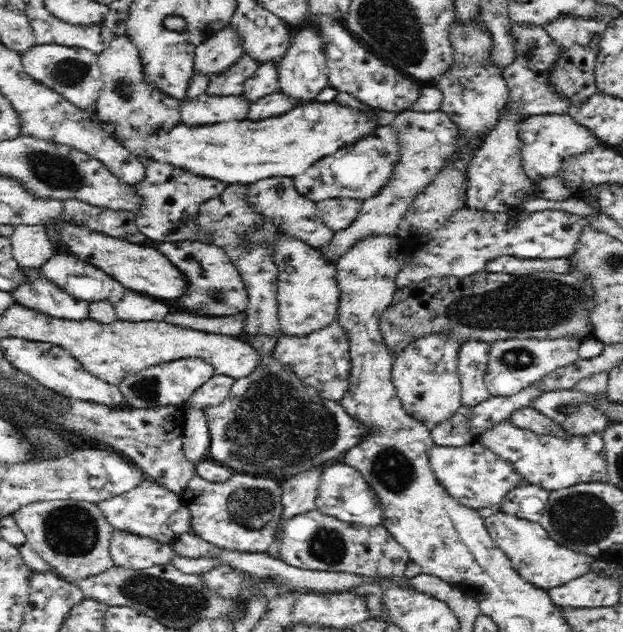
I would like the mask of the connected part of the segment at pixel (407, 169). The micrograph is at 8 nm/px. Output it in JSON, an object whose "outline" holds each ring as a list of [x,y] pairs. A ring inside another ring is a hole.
{"outline":[[[406,109],[398,115],[394,126],[400,130],[402,155],[400,155],[400,163],[398,163],[392,181],[388,187],[384,187],[385,191],[382,191],[381,195],[362,202],[359,215],[354,223],[346,230],[335,233],[335,239],[330,245],[330,249],[322,250],[327,259],[337,261],[340,256],[344,255],[346,248],[360,237],[374,235],[374,233],[396,234],[400,219],[404,217],[408,205],[412,203],[412,197],[422,191],[422,188],[434,177],[443,161],[450,154],[454,155],[457,130],[441,109],[430,113],[414,113]]]}

